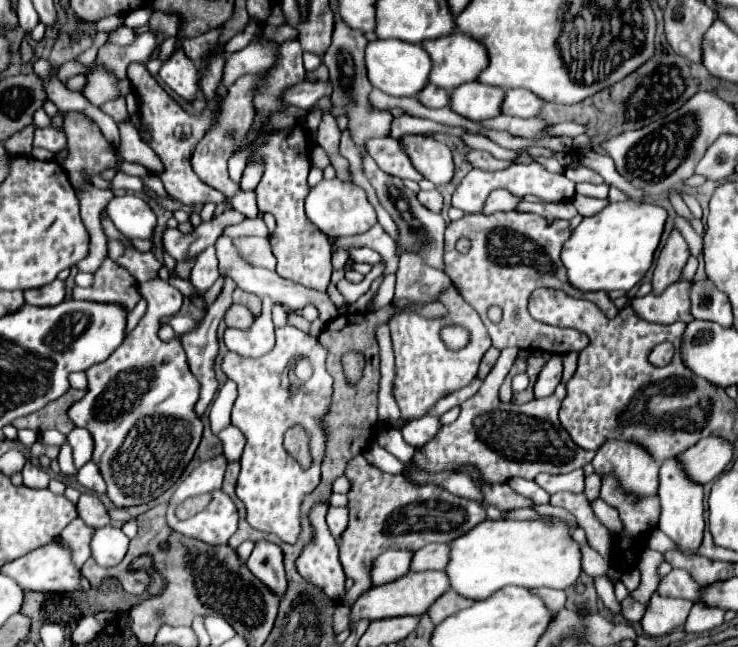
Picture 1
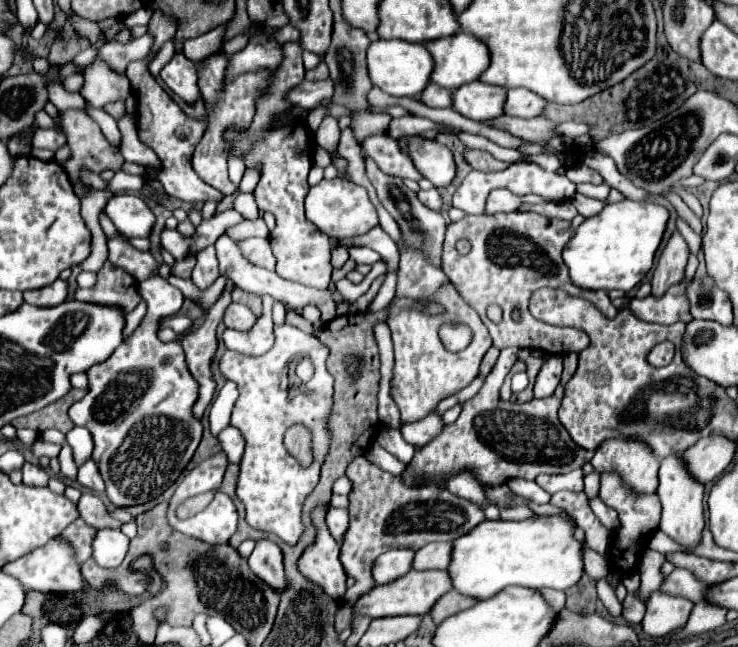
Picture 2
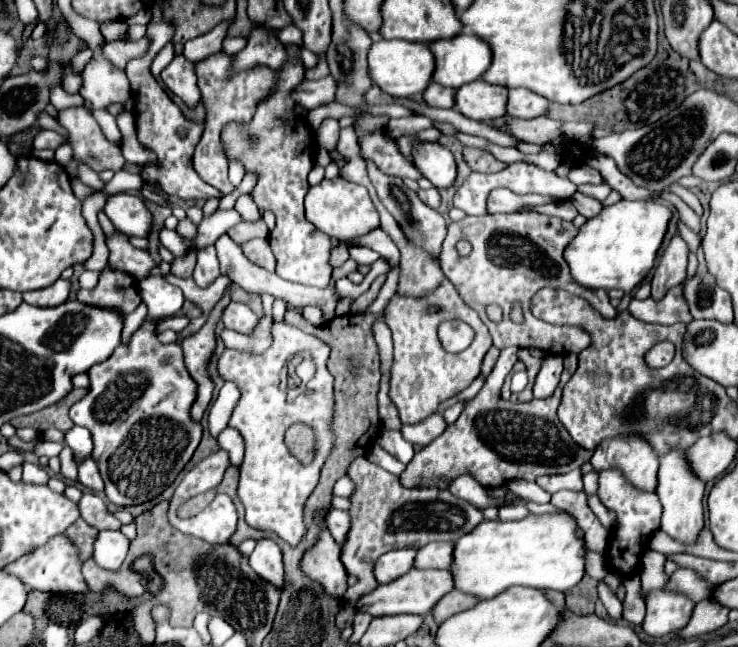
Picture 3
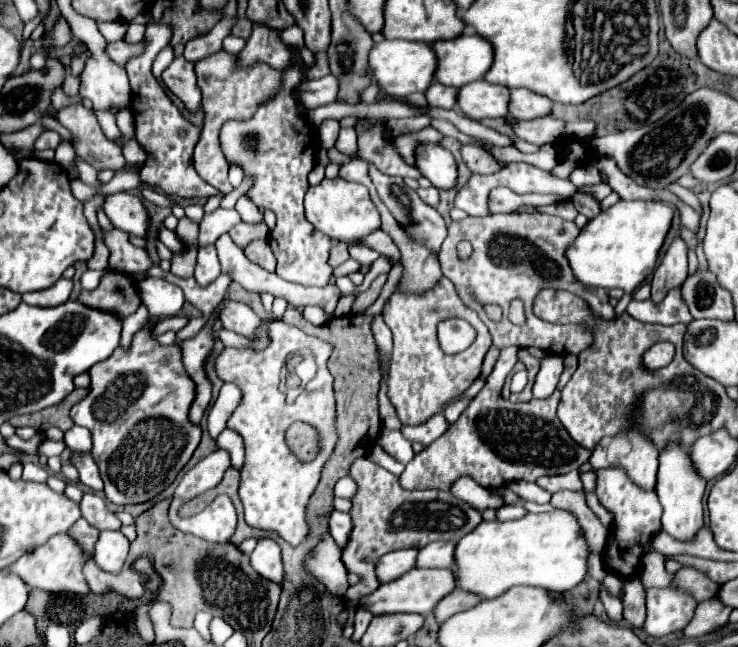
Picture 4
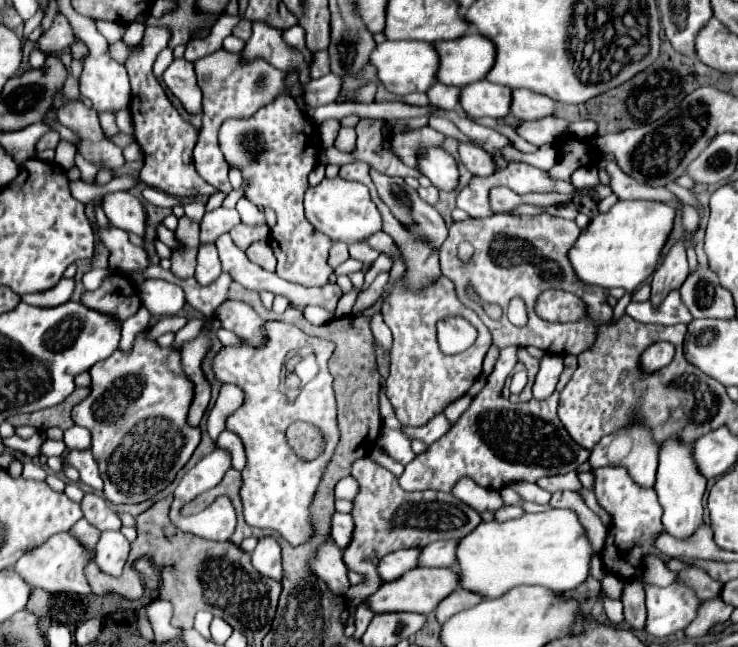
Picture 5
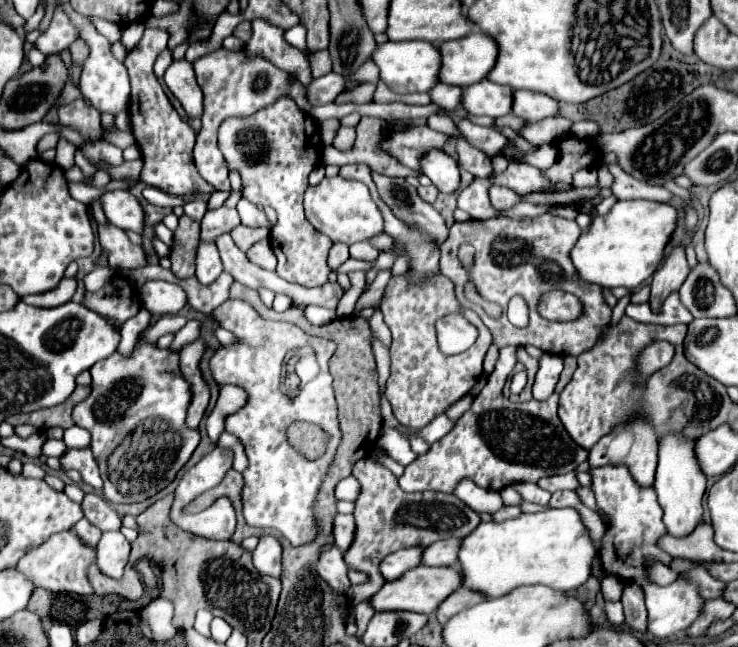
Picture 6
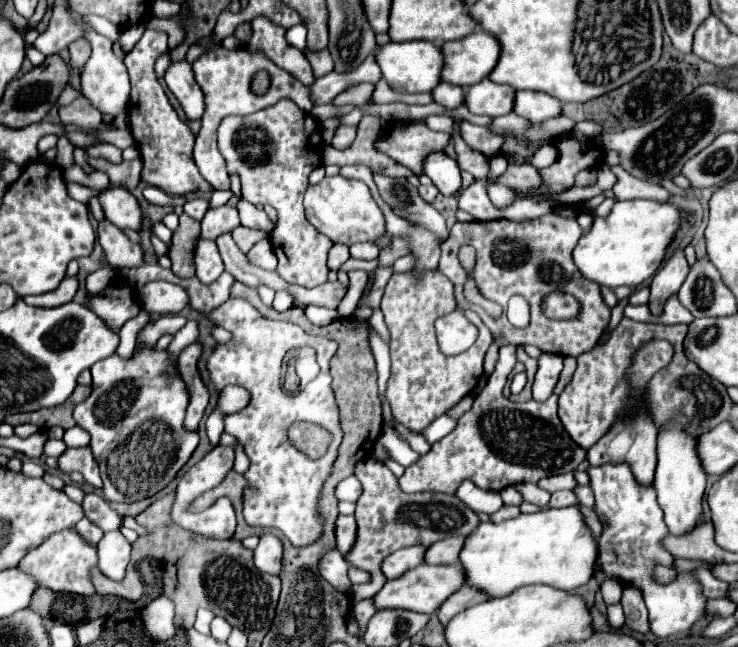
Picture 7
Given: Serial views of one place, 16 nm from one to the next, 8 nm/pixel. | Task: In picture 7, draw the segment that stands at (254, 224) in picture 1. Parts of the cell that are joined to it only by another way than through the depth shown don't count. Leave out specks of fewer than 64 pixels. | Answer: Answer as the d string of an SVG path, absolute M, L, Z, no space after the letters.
M236 226L234 232L232 232L232 238L234 238L234 242L236 242L242 250L248 250L248 248L252 248L258 240L266 238L266 234L264 234L264 232L250 232L246 226Z

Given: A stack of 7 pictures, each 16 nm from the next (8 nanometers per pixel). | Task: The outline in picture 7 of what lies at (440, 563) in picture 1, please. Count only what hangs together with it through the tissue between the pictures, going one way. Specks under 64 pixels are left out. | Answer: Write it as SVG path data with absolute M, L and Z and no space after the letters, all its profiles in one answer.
M464 538L460 540L440 540L426 548L424 564L432 566L446 566L446 564L458 564L458 552L462 548Z

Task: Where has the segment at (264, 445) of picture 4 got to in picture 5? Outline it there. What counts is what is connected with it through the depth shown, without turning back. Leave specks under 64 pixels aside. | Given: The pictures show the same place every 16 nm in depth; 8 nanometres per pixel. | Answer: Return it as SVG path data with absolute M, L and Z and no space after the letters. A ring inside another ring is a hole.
M236 300L224 302L216 310L216 318L222 322L222 328L236 332L238 336L250 342L248 346L242 346L242 348L224 348L212 362L218 380L232 382L244 390L244 402L228 418L226 428L236 432L246 446L246 468L242 470L242 486L240 486L240 498L244 504L246 524L254 528L264 528L264 530L276 530L284 540L294 542L294 546L298 546L304 540L308 540L312 532L308 522L308 506L338 440L332 376L326 366L328 358L334 352L332 342L308 336L300 328L286 322L264 322L248 304L236 302ZM262 334L268 336L268 344L264 348L254 348L260 342ZM306 346L312 348L319 372L313 381L305 385L296 398L296 402L286 404L288 398L278 388L282 364L288 352L294 352ZM296 420L318 422L318 430L322 432L322 436L326 436L324 452L312 462L300 460L286 444L286 438L284 438L286 428L288 424Z

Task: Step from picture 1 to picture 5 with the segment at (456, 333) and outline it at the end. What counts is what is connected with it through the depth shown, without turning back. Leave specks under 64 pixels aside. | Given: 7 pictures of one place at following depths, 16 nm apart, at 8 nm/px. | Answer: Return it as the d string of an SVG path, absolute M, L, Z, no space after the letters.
M446 318L438 324L438 342L442 352L458 354L472 346L476 340L476 330L462 318Z

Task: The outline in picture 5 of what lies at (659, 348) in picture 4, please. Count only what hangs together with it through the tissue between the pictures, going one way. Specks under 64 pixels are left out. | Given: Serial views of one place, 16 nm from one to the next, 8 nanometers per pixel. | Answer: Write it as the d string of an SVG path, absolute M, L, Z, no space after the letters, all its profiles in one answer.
M656 342L644 352L642 368L646 372L656 372L662 366L666 366L668 362L672 362L672 358L674 358L674 346L668 342Z

